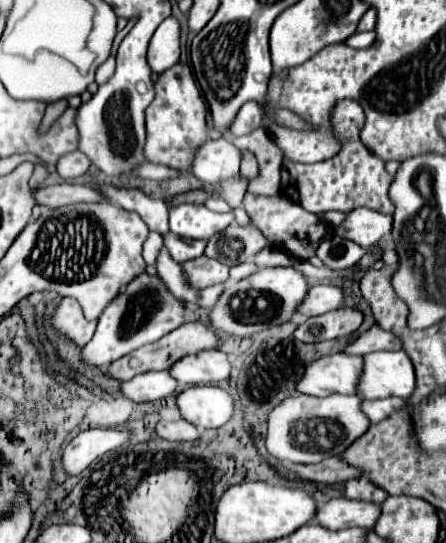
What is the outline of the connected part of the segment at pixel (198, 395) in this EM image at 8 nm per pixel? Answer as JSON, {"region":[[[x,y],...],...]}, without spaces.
{"region":[[[191,386],[177,394],[181,418],[197,428],[221,428],[233,416],[231,396],[217,386]]]}

